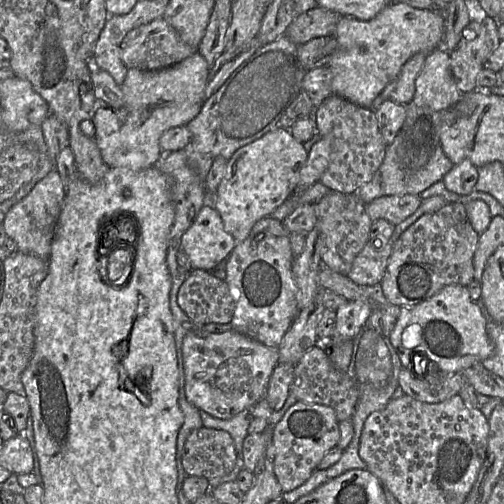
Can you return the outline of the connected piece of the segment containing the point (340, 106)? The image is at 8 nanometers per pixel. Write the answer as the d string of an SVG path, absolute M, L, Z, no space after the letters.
M332 95L323 101L311 117L315 120L316 135L325 137L331 146L329 165L319 182L332 191L356 193L373 178L387 149L374 110Z

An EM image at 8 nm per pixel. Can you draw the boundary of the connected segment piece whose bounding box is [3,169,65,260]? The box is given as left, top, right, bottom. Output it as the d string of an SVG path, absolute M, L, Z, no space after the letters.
M56 169L49 172L32 190L5 214L3 227L7 237L15 241L18 251L48 260L55 227L65 197L65 185Z

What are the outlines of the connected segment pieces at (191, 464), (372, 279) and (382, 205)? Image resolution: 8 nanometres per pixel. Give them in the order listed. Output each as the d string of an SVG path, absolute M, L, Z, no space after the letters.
M202 426L191 432L183 451L183 467L188 476L204 477L212 480L229 474L235 467L236 449L232 437L225 431Z
M372 241L364 246L353 261L347 277L359 285L380 284L385 274L393 244L380 246Z
M413 194L382 196L366 204L365 209L372 222L385 219L397 225L412 215L421 202L421 196Z

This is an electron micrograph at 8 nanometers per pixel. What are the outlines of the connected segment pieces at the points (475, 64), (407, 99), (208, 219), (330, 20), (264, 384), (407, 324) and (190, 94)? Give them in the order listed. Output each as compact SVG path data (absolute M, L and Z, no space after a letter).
M490 16L481 22L470 21L457 48L449 54L451 72L462 93L477 89L479 72L501 41L498 26L499 21Z
M417 53L401 68L393 82L396 88L390 92L386 101L407 105L412 102L415 92L415 81L419 75L428 54Z
M210 203L203 205L196 219L181 238L181 250L190 259L194 269L210 271L228 258L237 242L225 231L218 211Z
M315 7L296 17L285 31L294 44L301 45L312 39L332 35L342 16L323 7Z
M201 328L189 332L182 344L186 399L200 411L229 420L266 399L270 377L278 364L278 349L237 331L210 333Z
M459 284L446 285L421 303L401 306L390 341L402 366L410 372L414 370L415 375L422 379L428 371L442 375L450 371L463 371L482 363L494 351L481 309L470 298L467 286Z
M198 52L177 64L159 70L128 69L125 80L120 85L123 92L123 105L120 108L113 108L102 100L95 101L94 140L104 162L110 168L124 167L132 171L153 167L161 157L159 145L161 135L170 128L186 126L200 112L205 101L204 93L209 69L207 62Z

